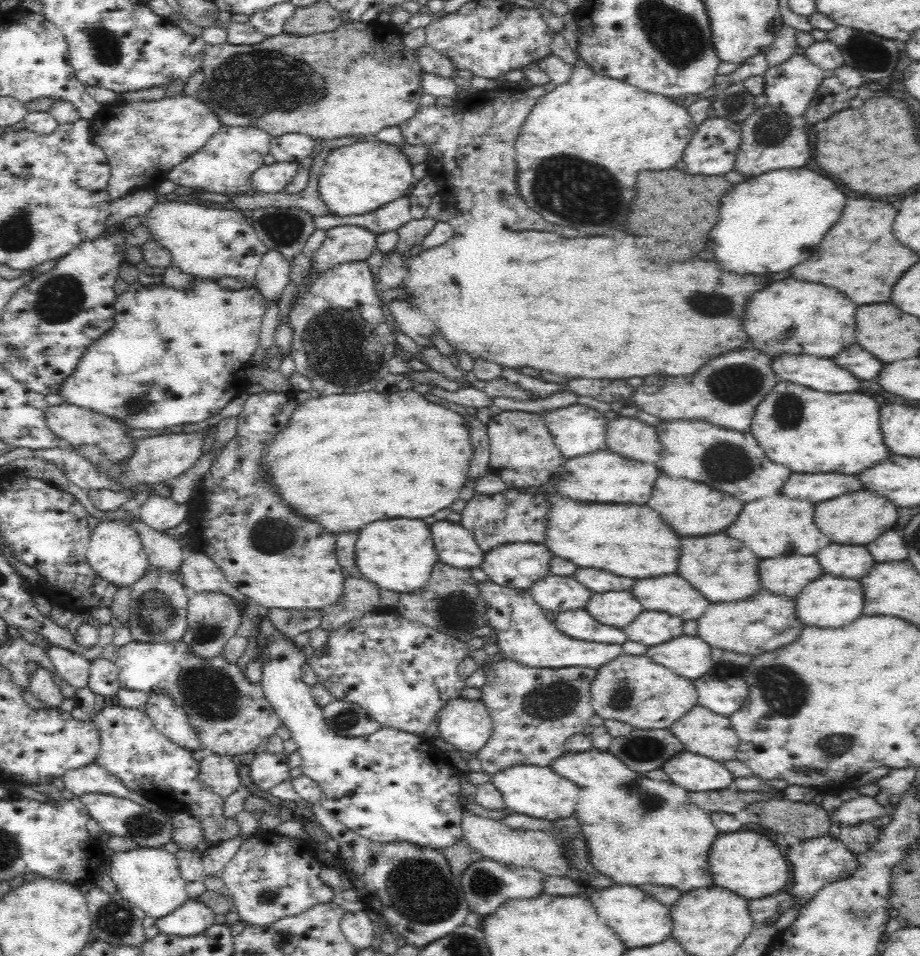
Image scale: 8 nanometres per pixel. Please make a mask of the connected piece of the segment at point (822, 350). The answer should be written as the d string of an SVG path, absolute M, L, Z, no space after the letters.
M786 278L786 280L766 286L764 290L755 292L751 296L750 302L746 304L742 327L746 330L744 333L748 334L748 340L750 340L746 344L760 350L760 353L772 358L783 354L803 354L828 359L854 342L854 310L856 310L856 306L854 306L854 302L850 302L844 294L840 294L834 288Z

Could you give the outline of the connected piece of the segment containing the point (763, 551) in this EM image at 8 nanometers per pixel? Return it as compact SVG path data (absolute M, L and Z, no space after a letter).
M784 496L760 498L742 508L736 522L726 530L730 538L744 542L758 558L774 556L812 556L830 540L814 526L814 504L808 500L790 500Z

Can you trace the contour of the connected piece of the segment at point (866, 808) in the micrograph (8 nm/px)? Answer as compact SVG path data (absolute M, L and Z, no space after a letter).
M860 795L856 798L844 801L840 808L831 814L831 820L841 826L858 825L862 822L868 823L870 818L885 818L890 814L888 806L883 806L876 799Z

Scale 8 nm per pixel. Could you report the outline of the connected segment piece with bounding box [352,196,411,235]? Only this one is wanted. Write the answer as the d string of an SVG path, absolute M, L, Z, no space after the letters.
M404 196L372 212L356 215L356 220L352 220L352 226L366 228L373 235L380 235L384 232L398 230L410 219L410 201Z

